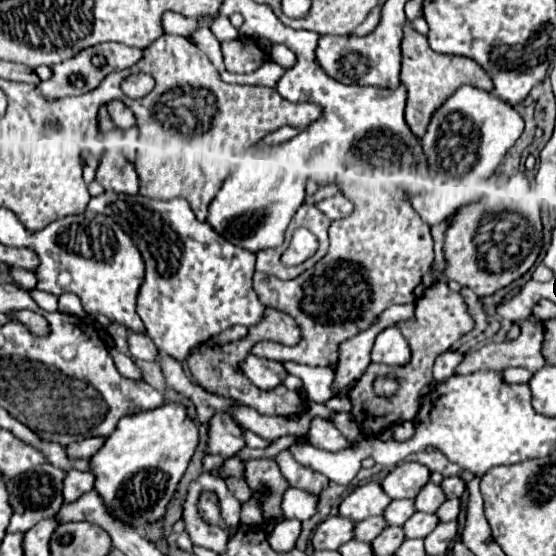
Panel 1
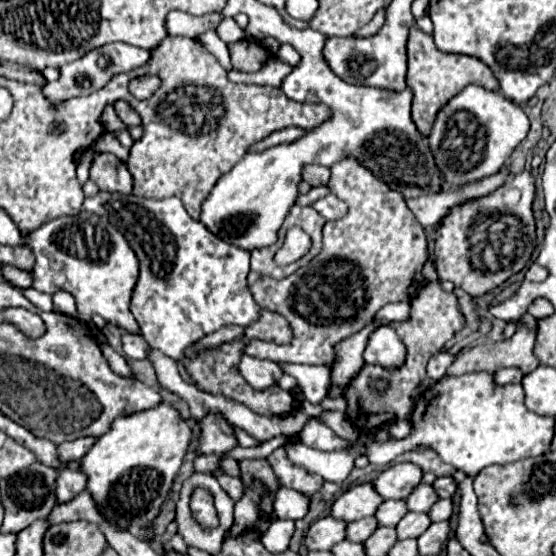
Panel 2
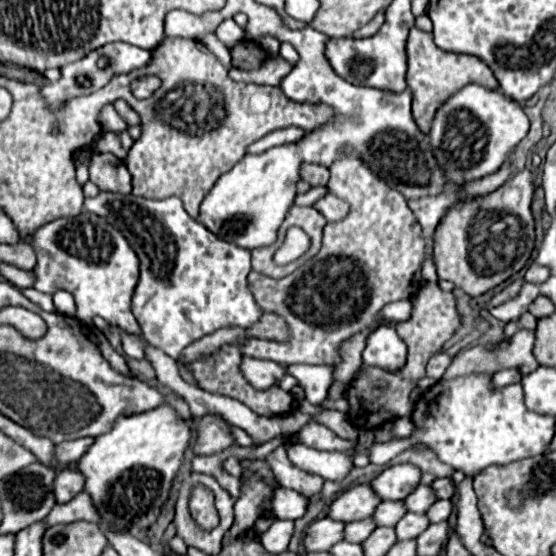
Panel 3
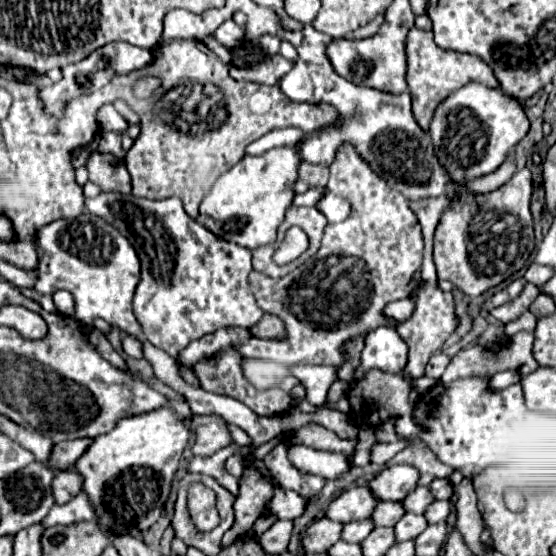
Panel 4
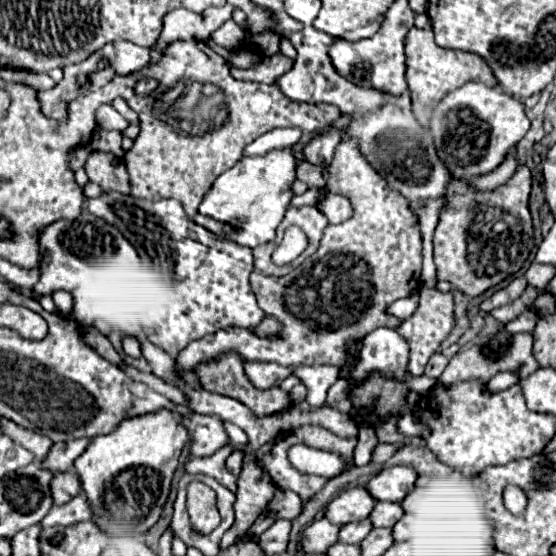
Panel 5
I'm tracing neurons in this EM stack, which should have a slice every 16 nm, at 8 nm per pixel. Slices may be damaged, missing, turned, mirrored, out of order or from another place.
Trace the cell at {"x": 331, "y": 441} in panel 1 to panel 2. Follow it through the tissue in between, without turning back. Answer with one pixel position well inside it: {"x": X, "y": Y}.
{"x": 316, "y": 435}

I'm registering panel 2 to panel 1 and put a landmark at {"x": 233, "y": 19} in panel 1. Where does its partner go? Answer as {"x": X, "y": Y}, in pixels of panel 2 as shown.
{"x": 239, "y": 19}

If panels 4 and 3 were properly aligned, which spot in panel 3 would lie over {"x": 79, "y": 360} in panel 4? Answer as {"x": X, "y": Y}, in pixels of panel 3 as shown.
{"x": 79, "y": 360}

